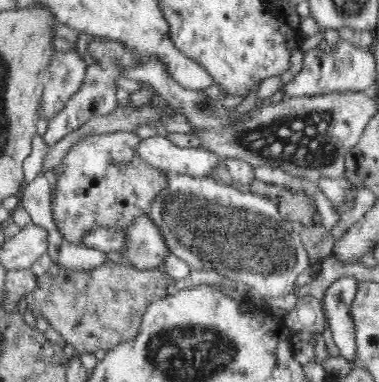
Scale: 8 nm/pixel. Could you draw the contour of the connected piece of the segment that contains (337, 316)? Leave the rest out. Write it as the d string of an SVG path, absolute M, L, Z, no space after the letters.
M341 277L322 294L322 311L333 340L341 356L349 362L356 357L356 332L351 309L358 282L353 277Z

